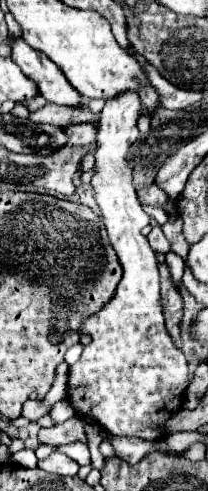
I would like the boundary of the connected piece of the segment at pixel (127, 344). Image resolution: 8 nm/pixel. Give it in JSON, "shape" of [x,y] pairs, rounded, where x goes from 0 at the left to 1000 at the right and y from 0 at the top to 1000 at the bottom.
{"shape":[[[635,185],[510,206],[481,230],[442,385],[596,560],[519,621],[375,666],[375,682],[433,682],[442,699],[404,707],[394,727],[327,752],[327,813],[394,853],[481,866],[538,886],[760,898],[788,890],[779,866],[875,833],[913,768],[894,727],[837,707],[788,662],[750,515],[673,475],[721,454],[721,442],[654,405],[635,336],[615,332],[615,303],[663,283],[663,238],[673,198]]]}

